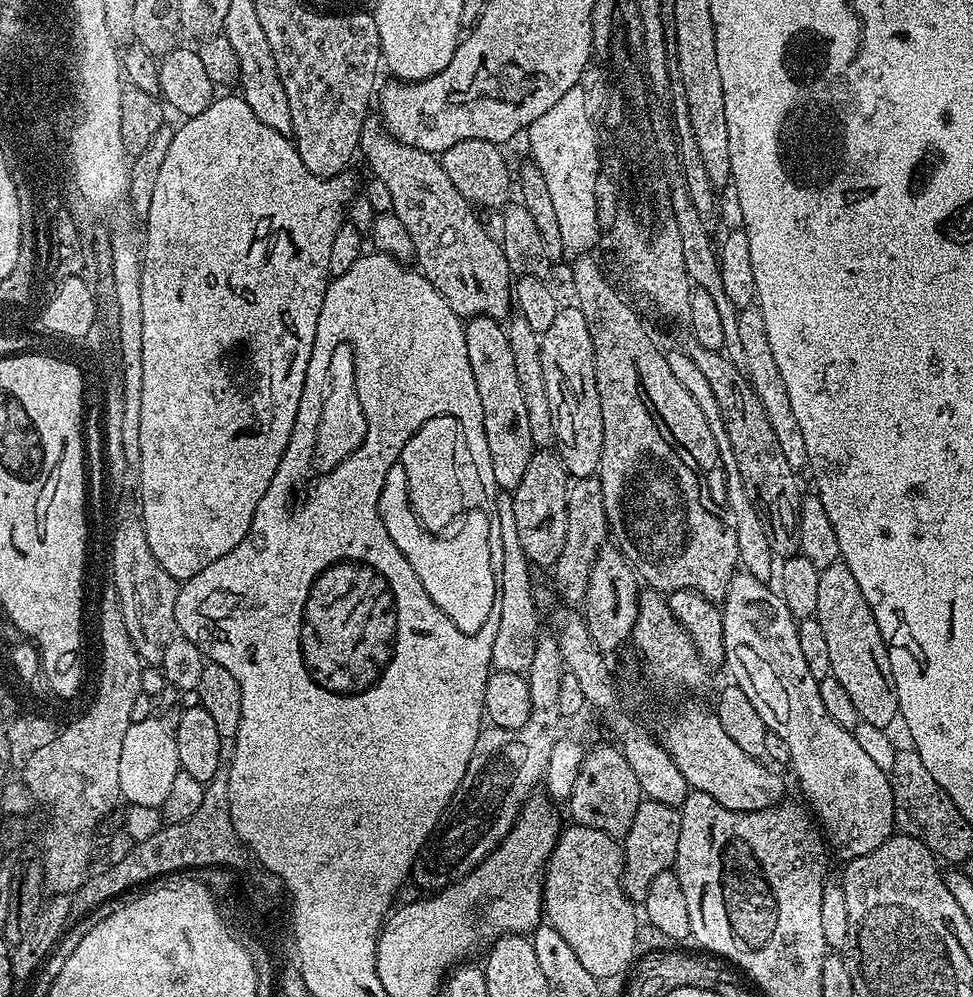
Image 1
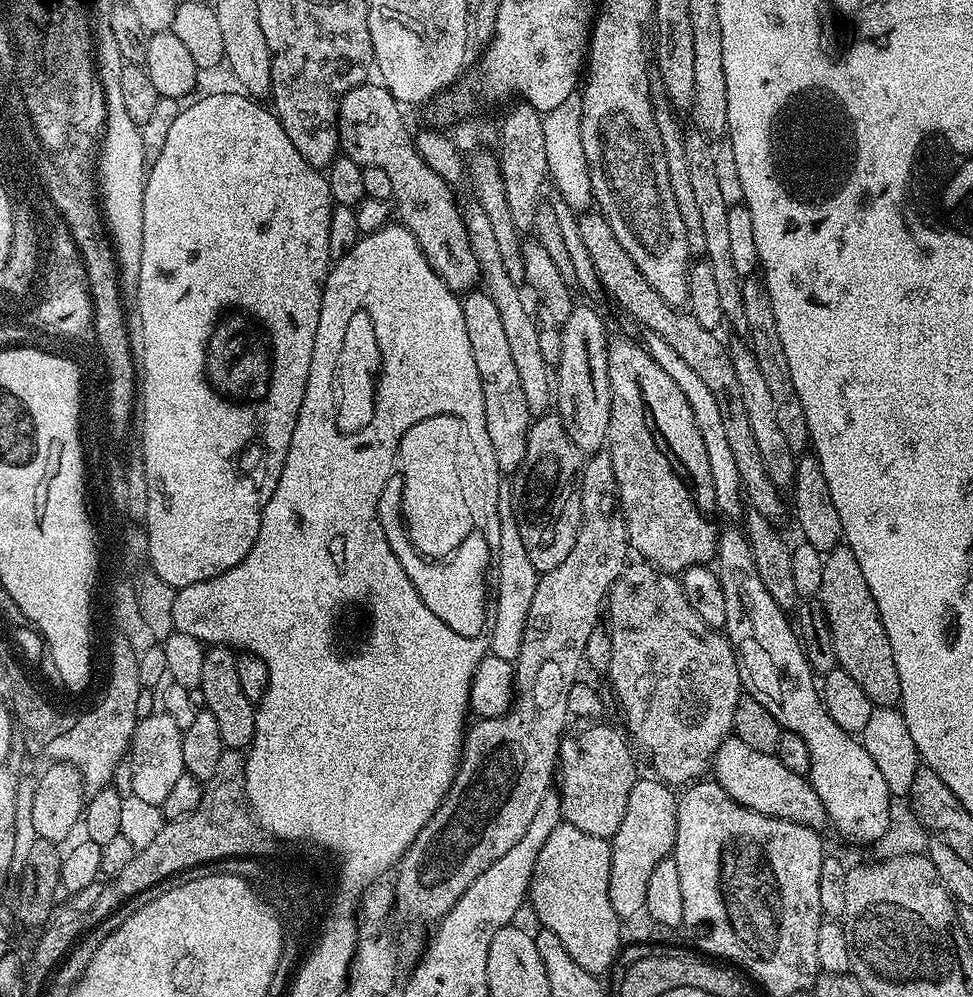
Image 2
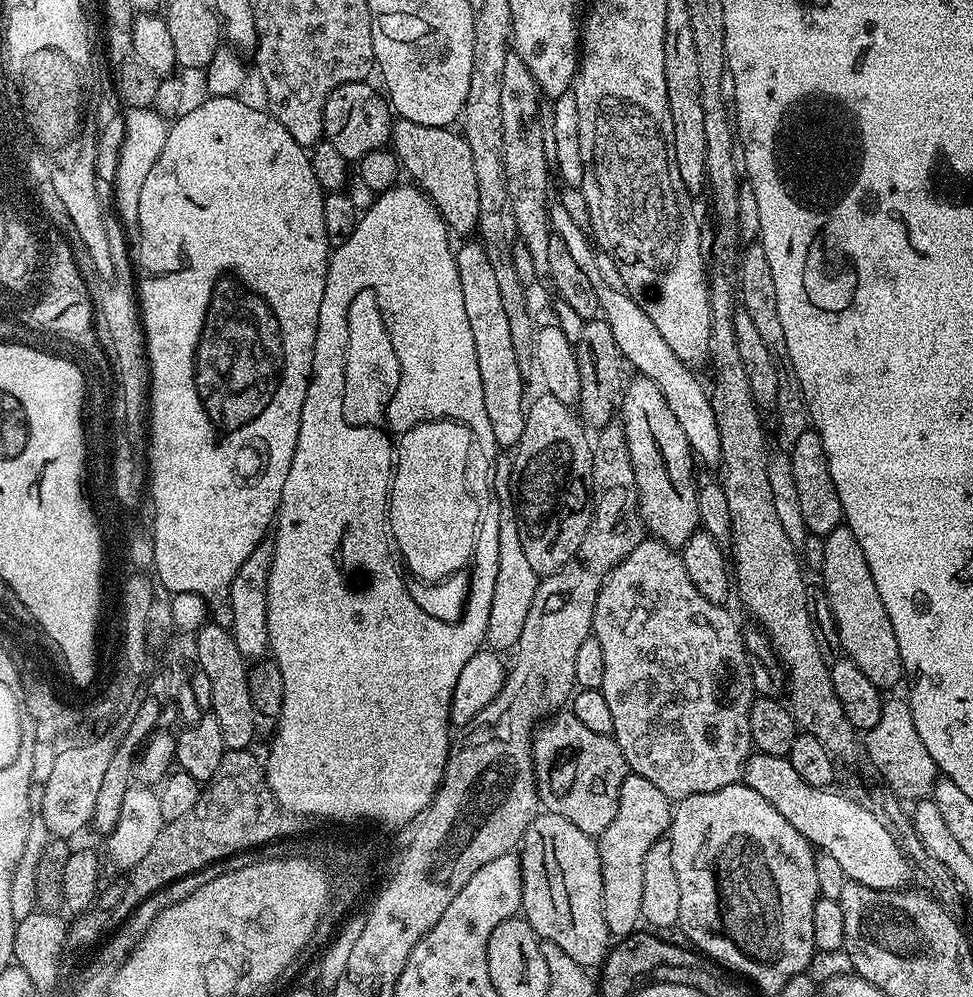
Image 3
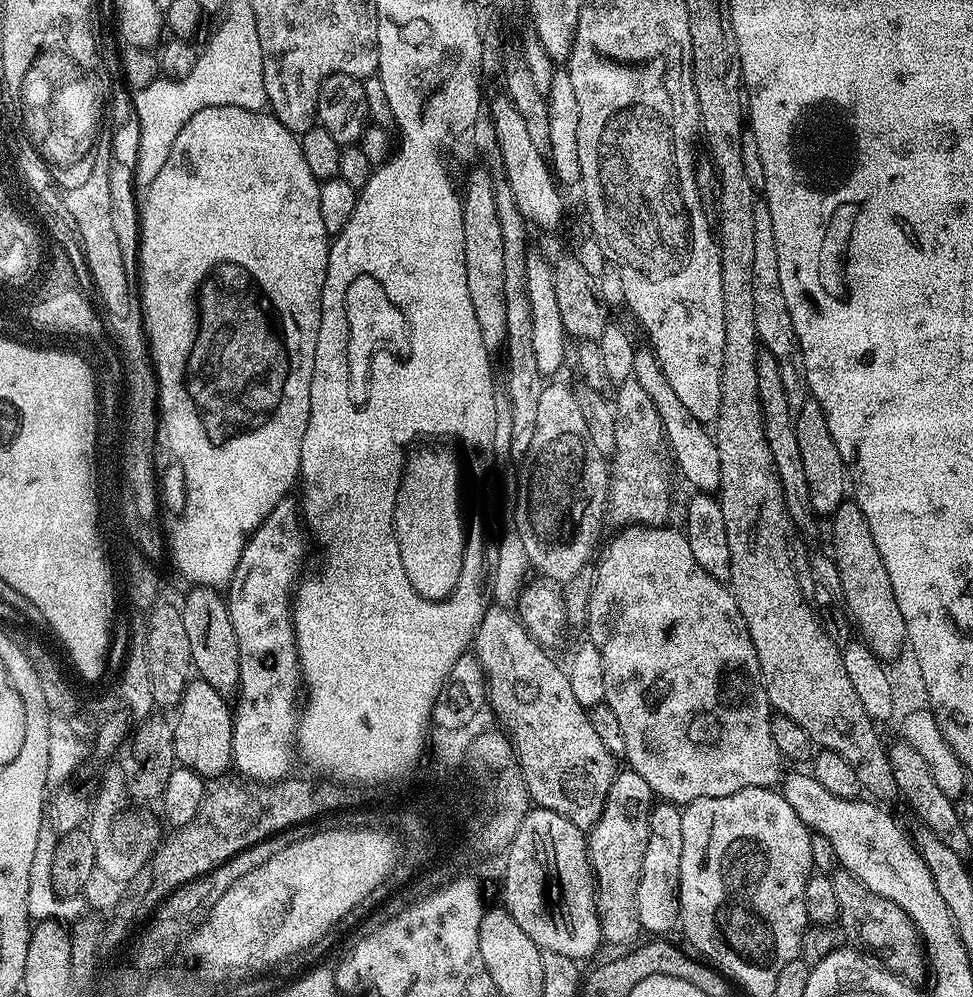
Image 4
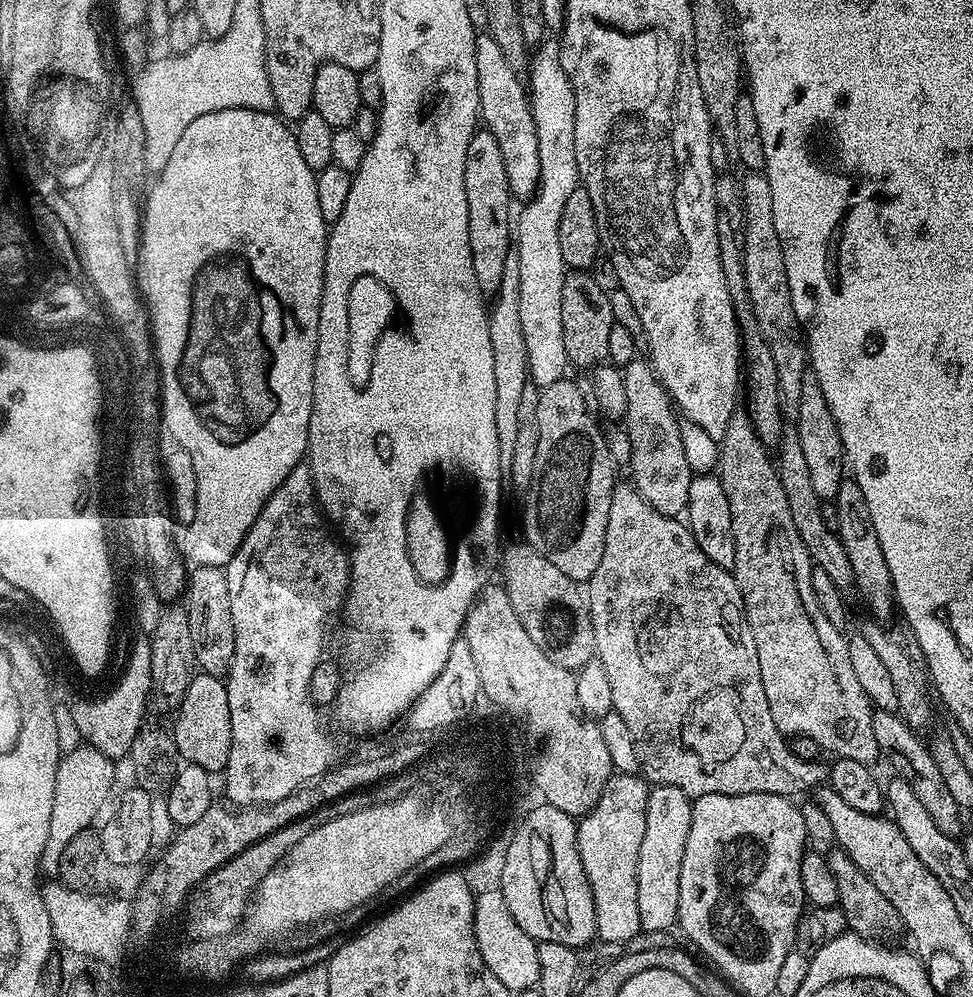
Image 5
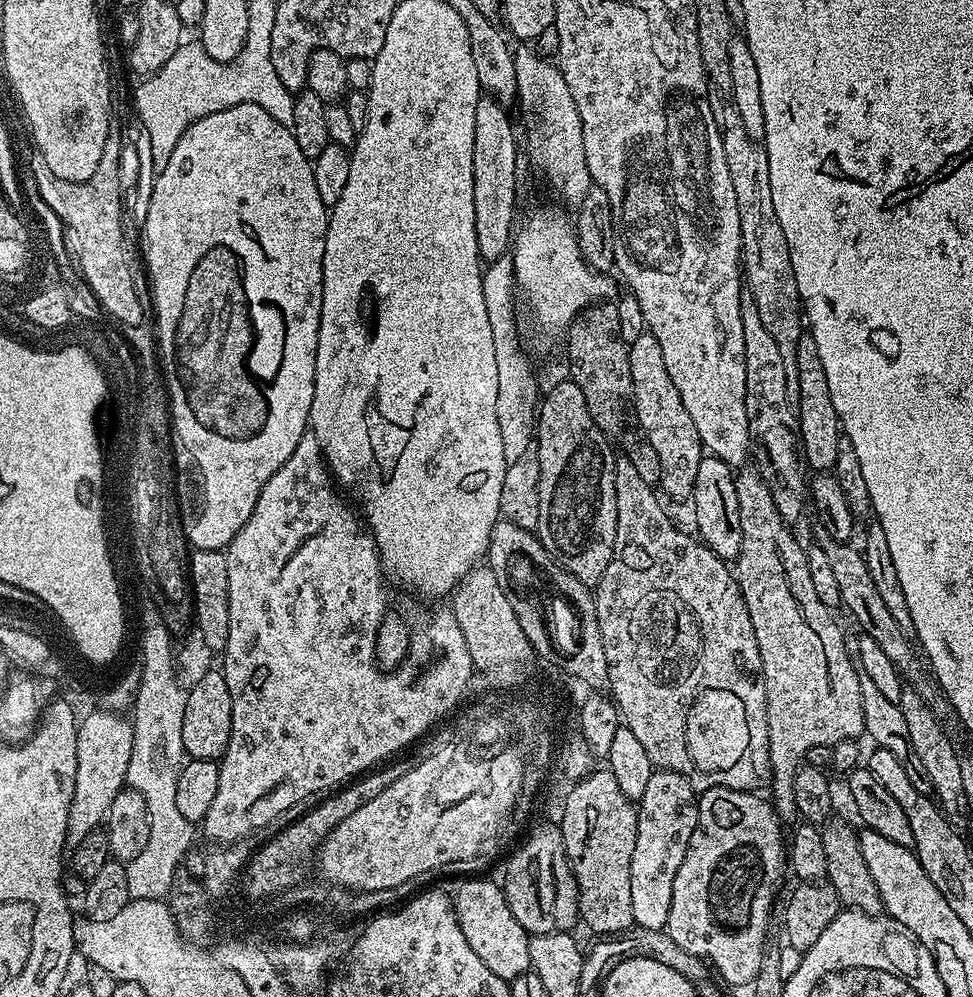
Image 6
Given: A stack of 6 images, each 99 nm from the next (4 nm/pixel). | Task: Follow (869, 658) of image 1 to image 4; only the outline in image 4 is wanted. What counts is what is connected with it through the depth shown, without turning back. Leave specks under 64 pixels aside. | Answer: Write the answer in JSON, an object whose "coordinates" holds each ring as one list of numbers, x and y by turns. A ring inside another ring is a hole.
{"coordinates":[[852,498,845,499,838,506,838,510,830,518,830,524,830,556,835,560,841,576,840,596,843,607,864,645,879,660,891,662,900,651,905,651,908,631,902,618,902,610,898,610,898,598,894,598,894,590,890,586,890,574,886,574,886,566,882,562,882,554,878,554,878,546,874,546,874,534,870,534,870,526]]}

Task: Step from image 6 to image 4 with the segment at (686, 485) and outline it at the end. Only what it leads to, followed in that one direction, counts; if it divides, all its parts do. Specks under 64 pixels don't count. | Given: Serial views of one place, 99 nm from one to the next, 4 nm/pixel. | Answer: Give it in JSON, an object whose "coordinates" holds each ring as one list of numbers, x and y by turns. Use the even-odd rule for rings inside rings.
{"coordinates":[[633,378,626,379,615,389,614,411,614,450,610,455,610,475,608,477,608,506,606,520,609,525,617,524,623,530,629,526,659,528,667,525,668,520,668,472,664,469,664,456,660,453,666,444,663,420,658,416,654,402,638,386]]}

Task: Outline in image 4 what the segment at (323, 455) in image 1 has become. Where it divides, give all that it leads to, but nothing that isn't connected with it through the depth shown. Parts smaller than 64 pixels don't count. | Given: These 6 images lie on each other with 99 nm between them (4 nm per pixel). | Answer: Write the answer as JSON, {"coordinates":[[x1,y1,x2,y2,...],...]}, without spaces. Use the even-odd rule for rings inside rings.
{"coordinates":[[361,278,350,282,346,290,343,321,346,325,346,380,353,389,364,388,368,384,376,352,382,351,387,344,396,344,405,339,404,315,398,306,394,306,394,302,390,302,390,294,382,290,382,282]]}

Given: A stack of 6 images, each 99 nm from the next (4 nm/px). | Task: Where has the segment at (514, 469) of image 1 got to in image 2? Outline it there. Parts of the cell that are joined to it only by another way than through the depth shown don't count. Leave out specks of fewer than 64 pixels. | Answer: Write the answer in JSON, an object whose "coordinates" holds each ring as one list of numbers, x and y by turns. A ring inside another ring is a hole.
{"coordinates":[[473,290,461,299,462,318,466,318,466,335,470,338,470,350,474,350,474,362,478,365,478,378,482,382,482,402,486,406,486,431,494,446,494,459,501,473,515,474,526,458,528,427,534,419,526,406,522,381,510,354,510,345,502,327,502,314,483,290]]}

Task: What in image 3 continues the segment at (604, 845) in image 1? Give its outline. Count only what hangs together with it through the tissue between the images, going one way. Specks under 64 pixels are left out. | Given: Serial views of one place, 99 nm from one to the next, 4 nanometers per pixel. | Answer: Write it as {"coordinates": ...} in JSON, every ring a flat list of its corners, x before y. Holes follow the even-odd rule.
{"coordinates":[[544,812,526,830,518,855,522,866,523,919,541,941,554,942,584,968,592,970,603,964,610,937,602,914,602,862,596,840,582,834,574,822,566,822,558,813]]}

